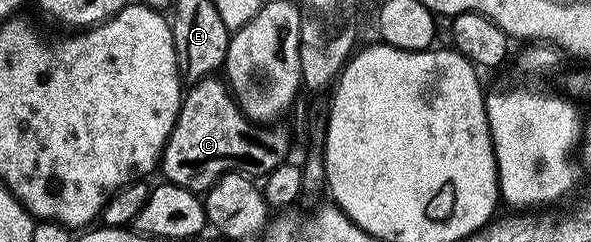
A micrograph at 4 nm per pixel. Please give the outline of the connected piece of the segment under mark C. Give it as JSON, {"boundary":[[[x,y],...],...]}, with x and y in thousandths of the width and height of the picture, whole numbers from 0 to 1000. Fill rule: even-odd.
{"boundary":[[[372,318],[328,339],[311,376],[306,455],[293,517],[269,674],[277,748],[328,793],[355,785],[376,719],[406,711],[453,727],[489,636],[489,554],[430,512],[401,442],[387,360]]]}

